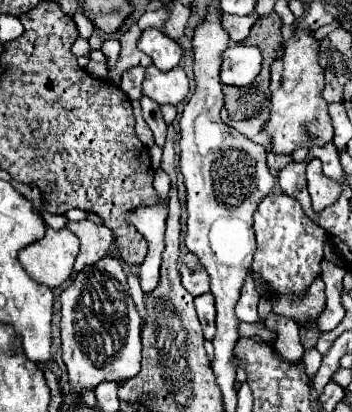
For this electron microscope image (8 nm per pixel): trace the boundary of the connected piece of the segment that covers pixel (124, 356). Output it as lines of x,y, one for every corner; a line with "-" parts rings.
107,253
97,263
85,267
81,273
75,273
73,283
61,293
61,345
63,345
63,363
67,365
69,383
77,395
83,387
95,389
101,381
127,381
139,373
141,363
141,317
129,295
127,277
121,267
121,261

